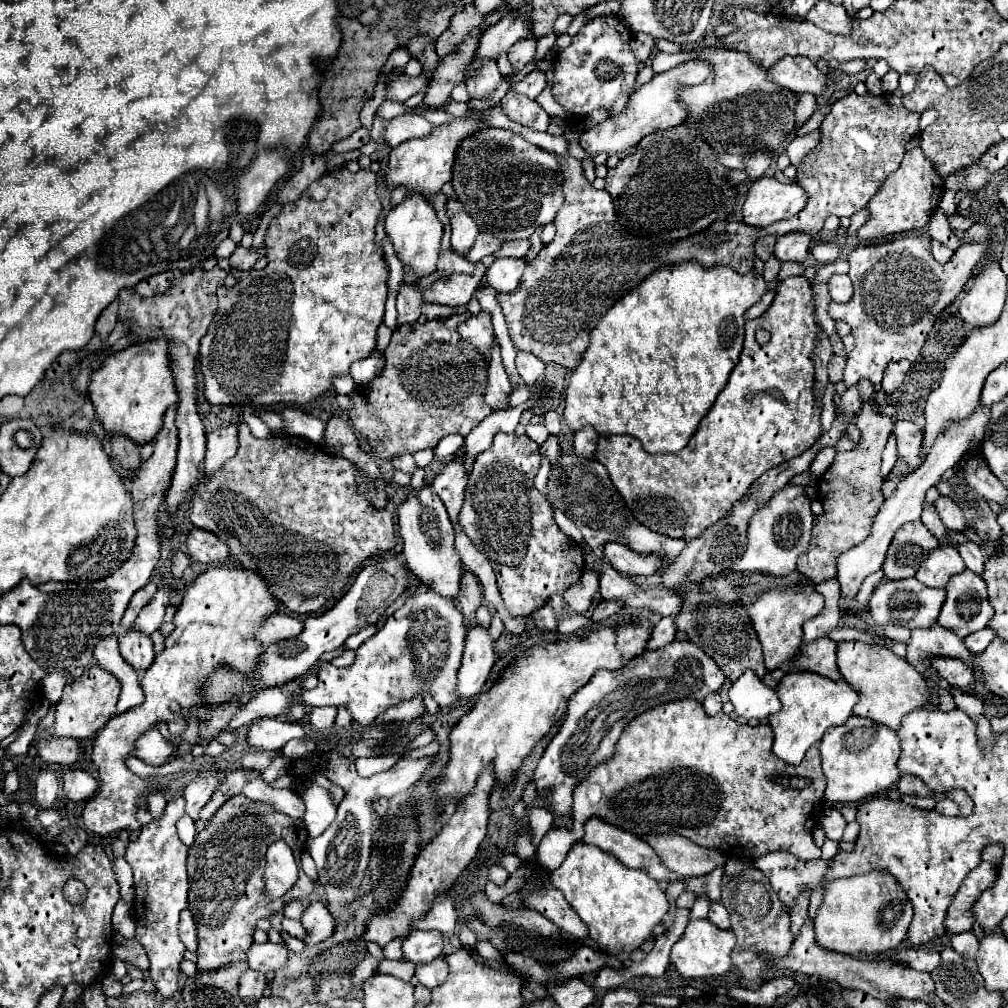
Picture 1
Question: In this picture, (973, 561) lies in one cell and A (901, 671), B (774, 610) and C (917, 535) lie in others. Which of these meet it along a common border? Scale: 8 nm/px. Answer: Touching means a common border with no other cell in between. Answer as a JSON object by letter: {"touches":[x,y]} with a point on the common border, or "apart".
{"A":"apart","B":"apart","C":"apart"}

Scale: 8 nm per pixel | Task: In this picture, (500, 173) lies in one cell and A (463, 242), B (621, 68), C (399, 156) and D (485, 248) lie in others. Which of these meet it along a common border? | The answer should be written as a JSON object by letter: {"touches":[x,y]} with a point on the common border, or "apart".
{"A":{"touches":[469,215]},"B":"apart","C":{"touches":[456,149]},"D":{"touches":[492,235]}}

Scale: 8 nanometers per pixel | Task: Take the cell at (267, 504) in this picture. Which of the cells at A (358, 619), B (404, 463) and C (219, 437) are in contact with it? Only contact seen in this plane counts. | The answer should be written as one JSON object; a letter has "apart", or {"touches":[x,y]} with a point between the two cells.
{"A":{"touches":[368,560]},"B":"apart","C":{"touches":[227,459]}}

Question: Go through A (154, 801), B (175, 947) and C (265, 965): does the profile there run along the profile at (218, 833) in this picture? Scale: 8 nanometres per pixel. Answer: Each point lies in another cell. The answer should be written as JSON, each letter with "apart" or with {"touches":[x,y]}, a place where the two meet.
{"A":"apart","B":{"touches":[187,877]},"C":{"touches":[247,951]}}

